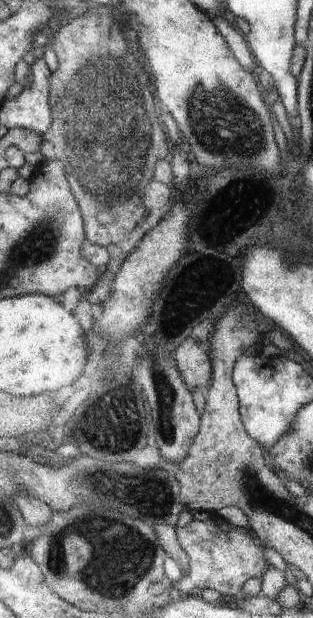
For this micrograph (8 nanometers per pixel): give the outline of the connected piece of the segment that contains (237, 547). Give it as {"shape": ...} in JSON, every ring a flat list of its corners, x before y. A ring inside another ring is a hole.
{"shape":[[219,516,209,520,194,520,187,526,178,527,180,543,191,557,191,572,175,584,176,589,184,596,192,596,206,588,227,597,238,596,250,579,262,578,269,567,264,551,254,543,252,534,251,528,232,525]]}

